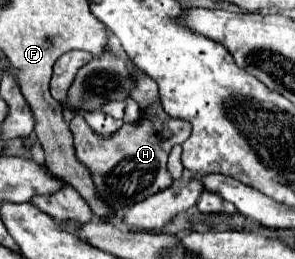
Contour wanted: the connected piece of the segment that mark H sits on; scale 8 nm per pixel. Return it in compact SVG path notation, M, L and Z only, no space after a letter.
M154 102L142 110L140 120L124 124L110 138L96 136L80 114L70 122L70 132L74 134L76 156L80 156L80 162L92 170L92 178L96 182L96 190L100 190L100 196L108 202L108 206L112 206L112 210L122 210L172 184L172 176L166 170L168 154L172 146L182 144L190 136L192 126L188 120L168 116L162 110L162 104Z

